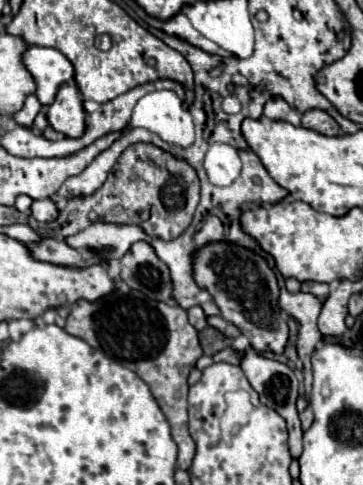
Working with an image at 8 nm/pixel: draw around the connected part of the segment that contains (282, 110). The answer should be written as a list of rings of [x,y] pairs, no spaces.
[[[270,98],[264,106],[264,116],[270,120],[284,120],[292,126],[300,126],[300,112],[292,108],[284,98]]]

